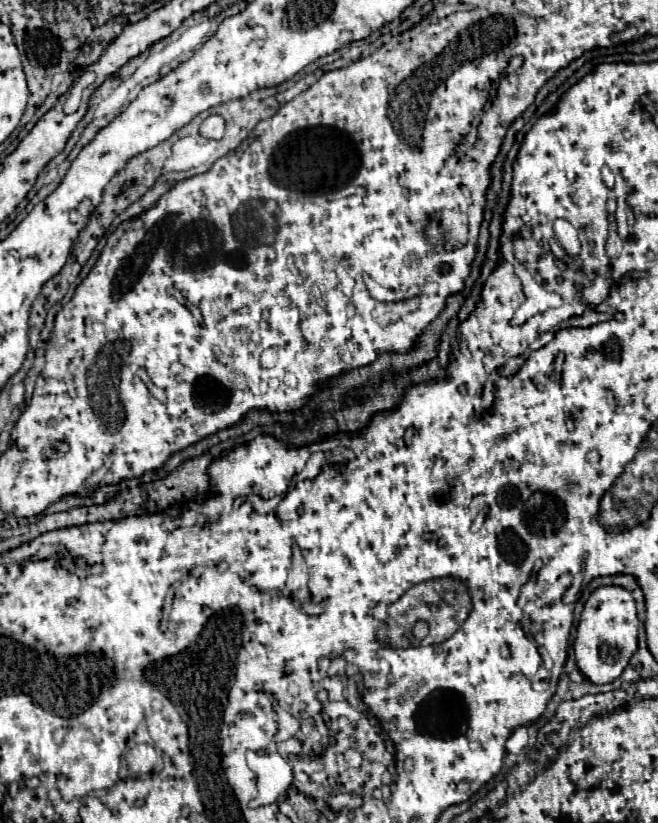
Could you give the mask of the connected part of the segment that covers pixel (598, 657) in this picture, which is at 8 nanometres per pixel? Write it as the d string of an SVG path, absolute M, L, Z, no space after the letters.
M620 586L598 588L584 604L576 630L574 652L580 672L594 684L614 682L638 648L638 616L632 594Z

